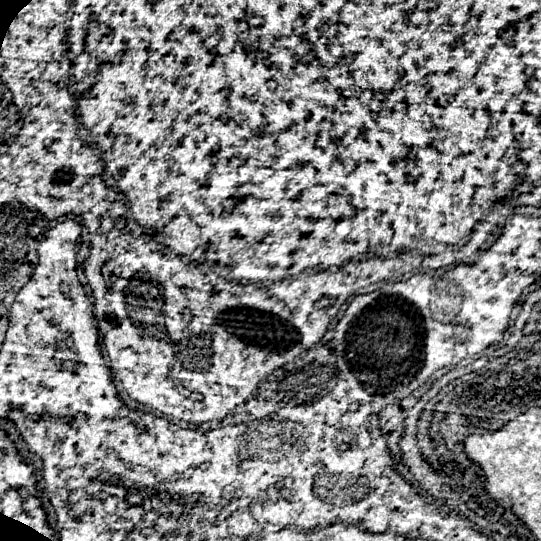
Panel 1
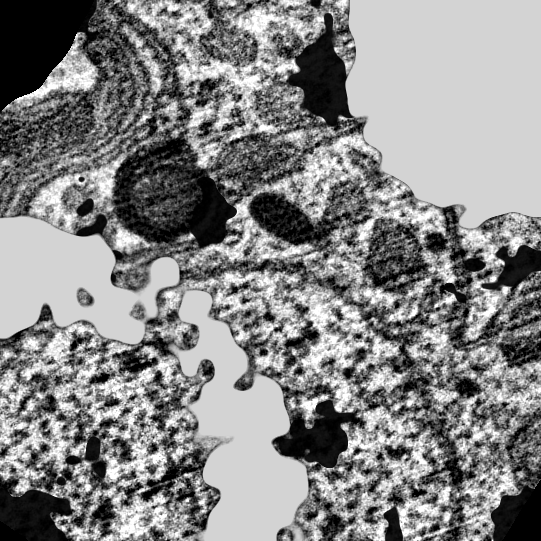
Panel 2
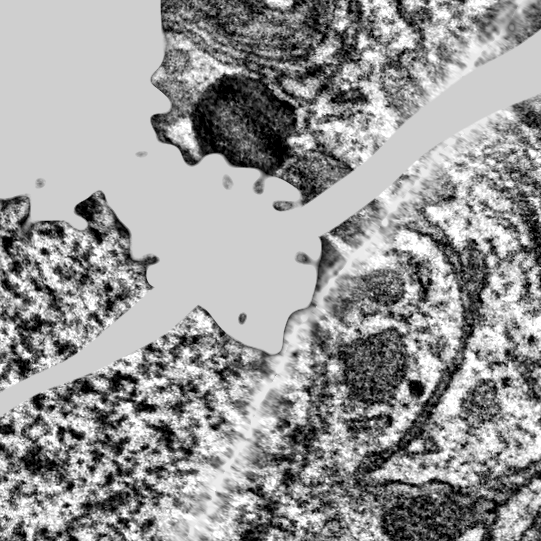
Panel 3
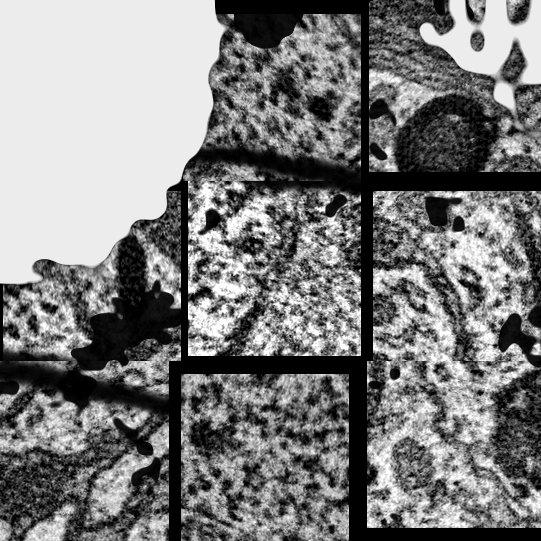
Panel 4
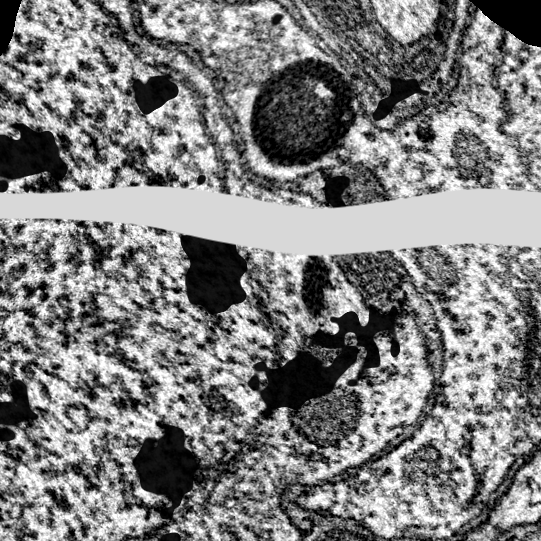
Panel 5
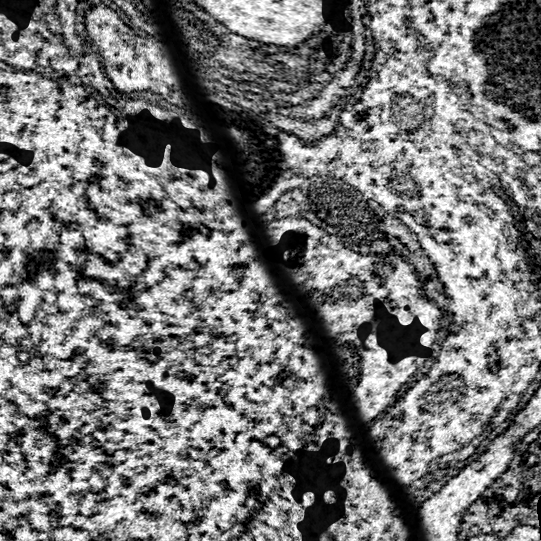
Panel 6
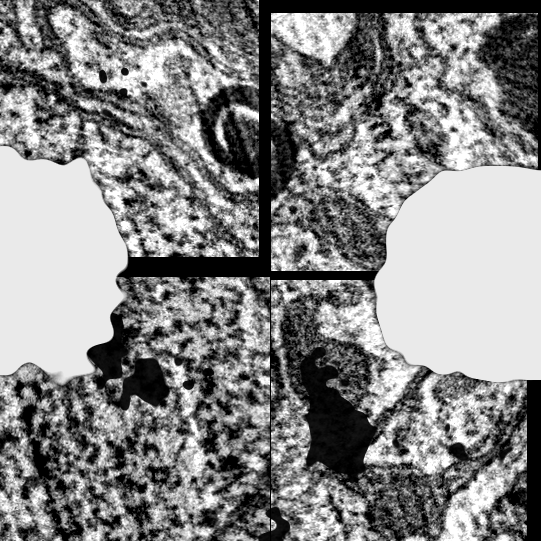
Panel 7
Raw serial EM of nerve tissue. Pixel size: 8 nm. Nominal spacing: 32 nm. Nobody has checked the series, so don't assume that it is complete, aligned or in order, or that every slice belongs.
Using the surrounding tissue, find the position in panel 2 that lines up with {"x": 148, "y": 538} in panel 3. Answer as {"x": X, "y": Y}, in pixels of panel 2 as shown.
{"x": 380, "y": 525}

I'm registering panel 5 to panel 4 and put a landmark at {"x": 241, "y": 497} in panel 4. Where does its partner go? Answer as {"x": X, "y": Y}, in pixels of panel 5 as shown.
{"x": 19, "y": 448}

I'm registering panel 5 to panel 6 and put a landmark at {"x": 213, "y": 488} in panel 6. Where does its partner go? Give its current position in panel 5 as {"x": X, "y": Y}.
{"x": 118, "y": 497}

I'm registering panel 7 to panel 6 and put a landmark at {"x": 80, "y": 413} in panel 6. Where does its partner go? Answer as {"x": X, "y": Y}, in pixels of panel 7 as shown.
{"x": 60, "y": 416}

